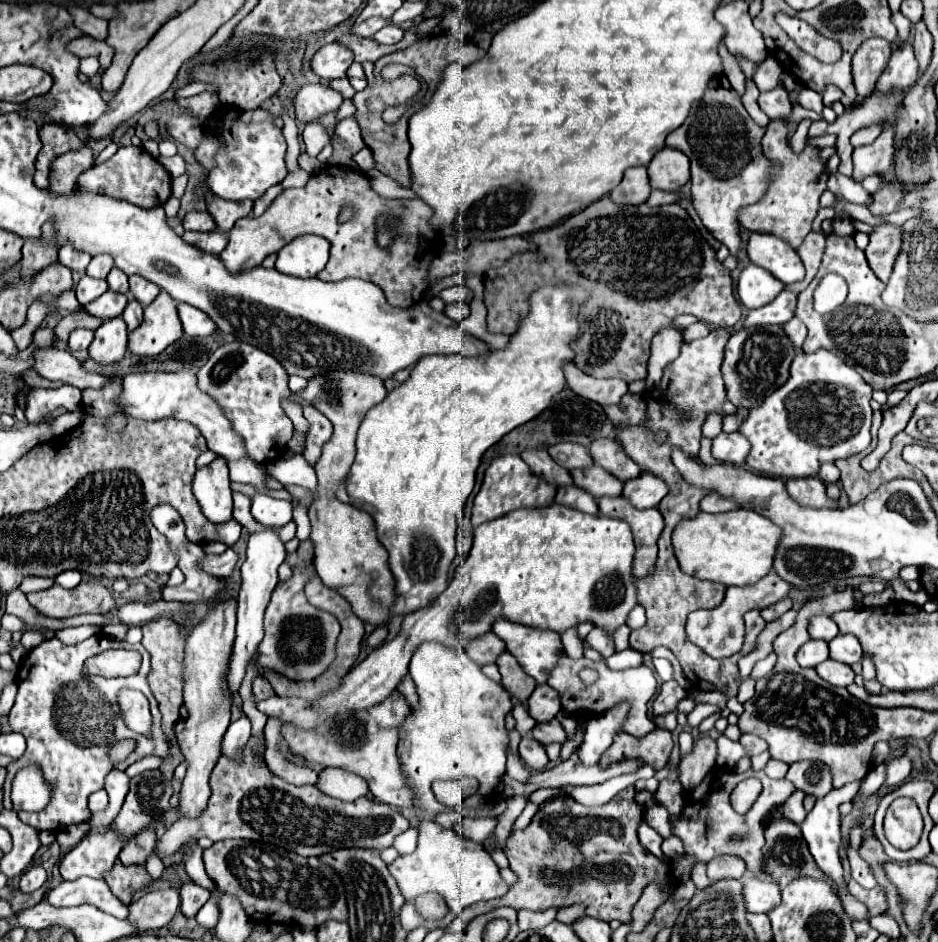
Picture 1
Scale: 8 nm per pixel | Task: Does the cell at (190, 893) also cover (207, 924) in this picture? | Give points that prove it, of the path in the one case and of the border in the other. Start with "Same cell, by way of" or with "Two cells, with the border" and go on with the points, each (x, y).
Two cells, with the border (195, 917), (196, 914), (198, 914), (198, 912), (200, 911), (200, 908), (203, 908), (204, 904), (209, 900), (209, 895), (211, 895)

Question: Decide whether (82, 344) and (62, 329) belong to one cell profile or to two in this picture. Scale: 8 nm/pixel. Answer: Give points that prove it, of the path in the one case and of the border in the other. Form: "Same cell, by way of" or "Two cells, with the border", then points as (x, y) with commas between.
Two cells, with the border (65, 345), (68, 341), (68, 338), (70, 337), (70, 334), (74, 330), (77, 330), (78, 328), (85, 328), (95, 331)

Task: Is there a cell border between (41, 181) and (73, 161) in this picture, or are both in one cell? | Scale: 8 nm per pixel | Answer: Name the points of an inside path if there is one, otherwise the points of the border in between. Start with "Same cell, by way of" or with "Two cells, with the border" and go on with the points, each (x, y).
Two cells, with the border (48, 188), (50, 183), (49, 177), (51, 176), (53, 161), (56, 158), (59, 158), (60, 156), (67, 154), (68, 152), (80, 151), (85, 145)

